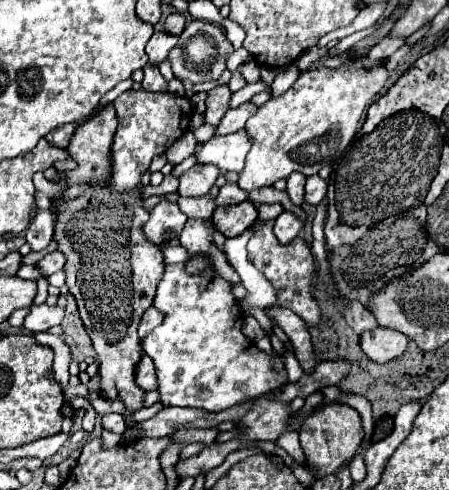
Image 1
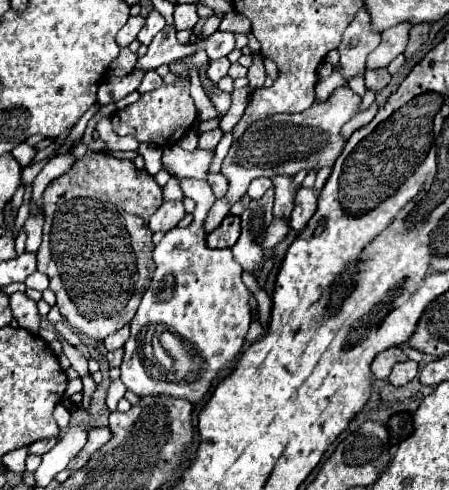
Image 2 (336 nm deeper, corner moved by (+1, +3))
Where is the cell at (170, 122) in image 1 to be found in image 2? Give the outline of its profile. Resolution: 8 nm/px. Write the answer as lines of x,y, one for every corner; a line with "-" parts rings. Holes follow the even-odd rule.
173,83
173,85
161,85
159,89
141,95
133,105
117,111
111,121
117,135
133,135
139,143
153,143
165,147
169,143
179,141
191,129
195,119
197,111
189,95
189,85

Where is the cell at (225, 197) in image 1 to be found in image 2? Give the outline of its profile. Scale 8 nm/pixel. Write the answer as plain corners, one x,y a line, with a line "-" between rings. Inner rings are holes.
257,177
257,179
251,181
251,185
249,185
249,189
247,189
247,195
249,195
251,199
257,199
257,197
259,197
261,193
265,193
269,187
271,187
271,179
269,179
269,177

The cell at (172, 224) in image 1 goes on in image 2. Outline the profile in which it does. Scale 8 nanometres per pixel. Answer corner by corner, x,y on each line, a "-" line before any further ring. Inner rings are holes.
163,201
163,205
151,215
149,229
155,231
169,231
177,227
177,223
185,217
185,209
181,201

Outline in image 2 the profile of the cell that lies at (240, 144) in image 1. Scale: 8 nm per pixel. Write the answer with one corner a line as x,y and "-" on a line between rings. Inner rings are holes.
169,145
163,149
161,165
173,177
203,179
209,171
211,159
213,159
213,153
209,153
209,151
203,151
203,149
185,151
179,145

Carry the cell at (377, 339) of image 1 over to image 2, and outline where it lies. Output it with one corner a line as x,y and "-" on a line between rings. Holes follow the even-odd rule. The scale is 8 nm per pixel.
415,361
397,363
397,365
391,369
389,383
391,383
391,385
395,385
395,387
401,387
401,385
409,383
415,375
417,375
417,363
415,363

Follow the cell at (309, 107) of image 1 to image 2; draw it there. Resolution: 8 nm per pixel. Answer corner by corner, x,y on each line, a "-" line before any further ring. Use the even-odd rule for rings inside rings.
349,87
335,89
331,97
325,103
313,103
307,111
289,115
281,113
263,121
257,121
251,125
239,141
235,141
223,159
223,169
221,173
229,179
229,191
223,199
217,199
211,211
205,217
205,233
209,235
215,231
221,221
227,217
229,209
233,203
241,199
241,195
247,193
249,183
255,177
273,177
275,173
287,173
287,175
297,175
301,169
315,169
315,167
331,167
339,153
343,151
343,137
341,137
341,127
359,111
361,97
355,95

